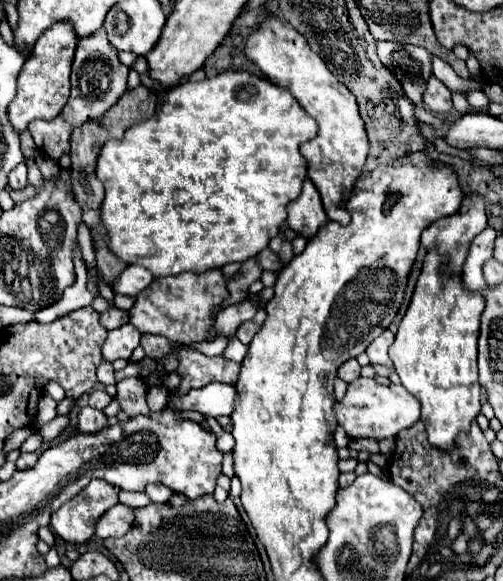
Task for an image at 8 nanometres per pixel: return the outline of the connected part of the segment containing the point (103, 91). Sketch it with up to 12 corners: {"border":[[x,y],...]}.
{"border":[[103,28],[77,44],[71,98],[29,132],[41,154],[69,152],[71,130],[127,92],[129,68]]}

